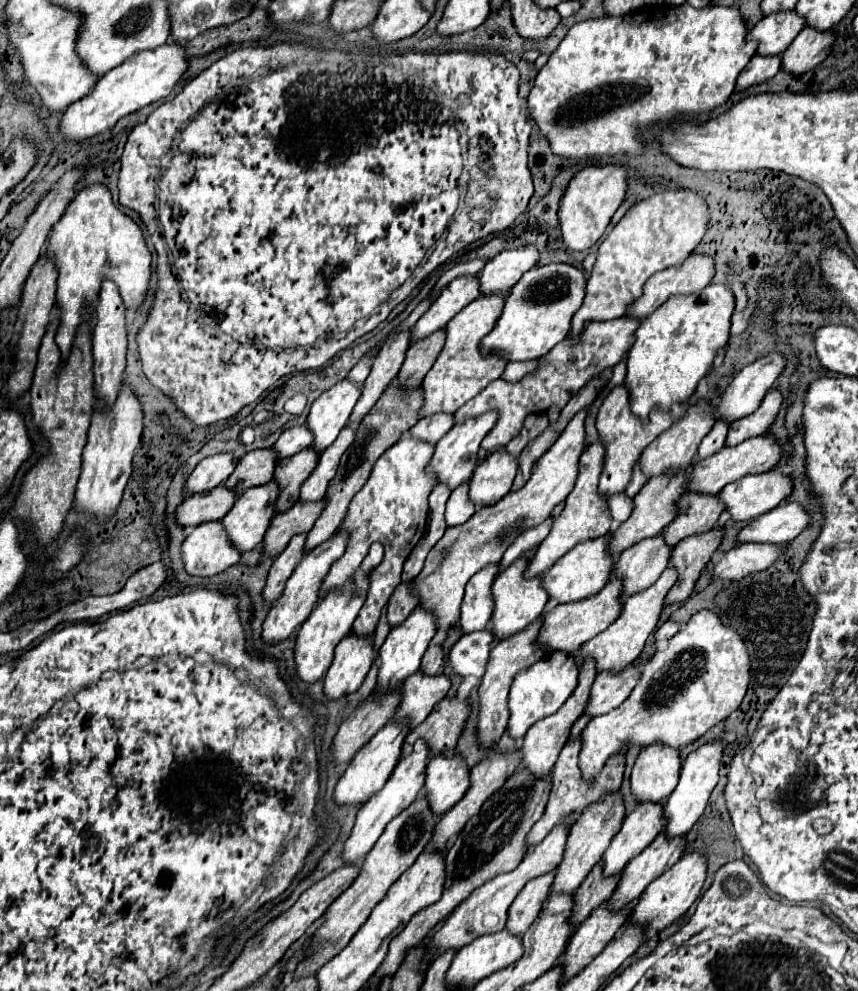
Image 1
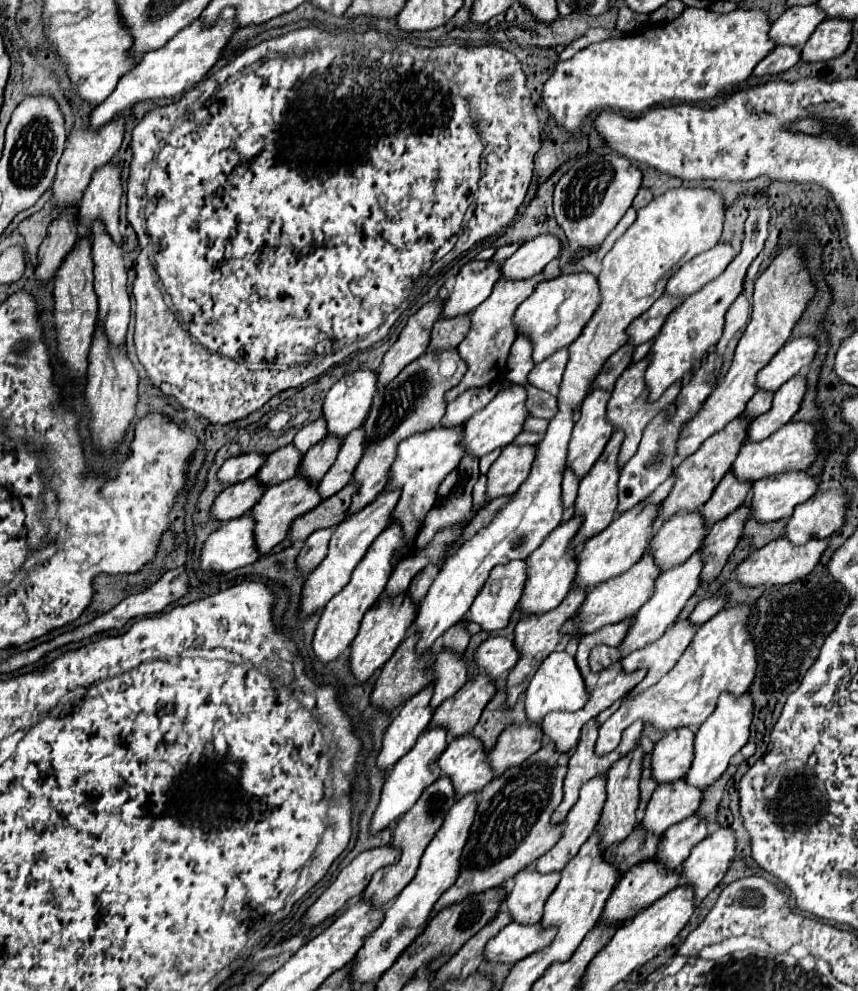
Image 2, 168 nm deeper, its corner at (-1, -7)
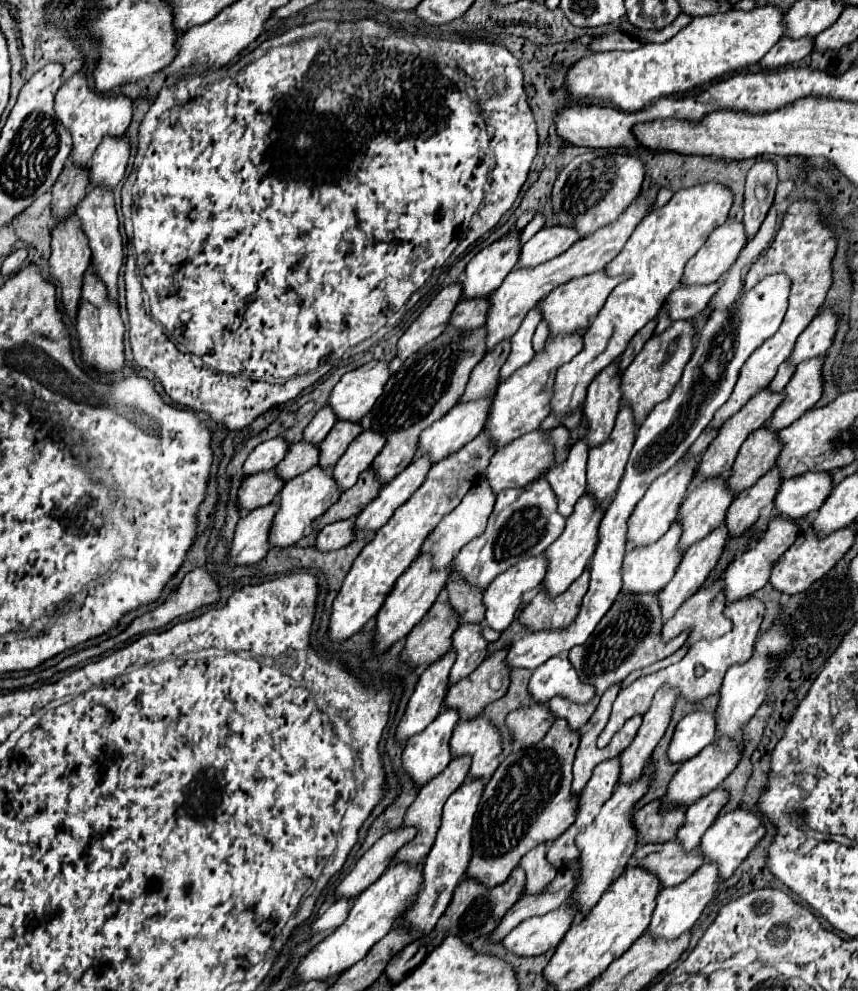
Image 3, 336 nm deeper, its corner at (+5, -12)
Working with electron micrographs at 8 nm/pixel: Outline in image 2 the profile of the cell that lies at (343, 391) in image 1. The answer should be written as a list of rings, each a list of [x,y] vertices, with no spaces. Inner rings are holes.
[[[355,371],[337,381],[323,403],[327,433],[343,439],[349,431],[363,425],[375,395],[377,375],[373,371]]]

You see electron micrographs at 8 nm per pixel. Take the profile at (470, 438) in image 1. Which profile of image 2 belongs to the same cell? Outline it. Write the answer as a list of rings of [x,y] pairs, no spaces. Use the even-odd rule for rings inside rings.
[[[515,385],[515,387],[507,389],[507,391],[497,393],[495,399],[485,409],[481,409],[479,413],[475,413],[463,425],[463,441],[461,441],[461,447],[465,449],[465,455],[471,455],[475,459],[481,459],[483,455],[491,453],[493,449],[509,445],[515,439],[515,435],[521,433],[523,421],[529,415],[529,411],[525,407],[525,397],[527,397],[527,393],[525,393],[523,385]]]

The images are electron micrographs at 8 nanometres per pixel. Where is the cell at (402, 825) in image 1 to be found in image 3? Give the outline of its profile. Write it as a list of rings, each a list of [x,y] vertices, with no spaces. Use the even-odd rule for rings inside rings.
[[[453,758],[449,762],[449,766],[439,772],[435,778],[431,778],[417,794],[417,800],[409,806],[407,814],[405,814],[405,826],[415,826],[417,828],[417,836],[407,842],[395,856],[395,862],[411,862],[411,864],[419,864],[425,860],[425,856],[429,854],[433,842],[435,842],[435,836],[437,836],[437,830],[441,826],[441,810],[443,810],[443,804],[447,802],[447,798],[465,782],[467,778],[467,770],[471,766],[471,758]]]

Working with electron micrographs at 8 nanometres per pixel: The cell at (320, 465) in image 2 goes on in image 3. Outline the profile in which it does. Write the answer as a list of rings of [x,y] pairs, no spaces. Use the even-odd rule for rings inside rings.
[[[339,420],[333,426],[333,430],[327,434],[327,438],[319,444],[319,450],[321,450],[319,466],[323,466],[323,468],[335,466],[335,462],[345,454],[351,440],[357,438],[361,432],[363,432],[361,422],[343,422],[343,420]]]

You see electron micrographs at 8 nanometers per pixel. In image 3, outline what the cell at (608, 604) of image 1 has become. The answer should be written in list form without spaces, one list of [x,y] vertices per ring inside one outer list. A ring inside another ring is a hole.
[[[673,522],[673,526],[653,544],[637,546],[635,550],[627,552],[623,562],[623,592],[659,592],[671,576],[675,576],[675,570],[679,568],[679,562],[683,558],[683,550],[679,550],[679,538],[681,538],[681,522]]]

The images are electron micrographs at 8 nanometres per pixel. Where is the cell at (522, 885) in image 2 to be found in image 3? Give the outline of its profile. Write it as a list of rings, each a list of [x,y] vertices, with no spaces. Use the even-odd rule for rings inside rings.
[[[539,844],[521,858],[521,866],[527,874],[525,894],[539,894],[557,874],[557,870],[547,862],[547,846]]]

